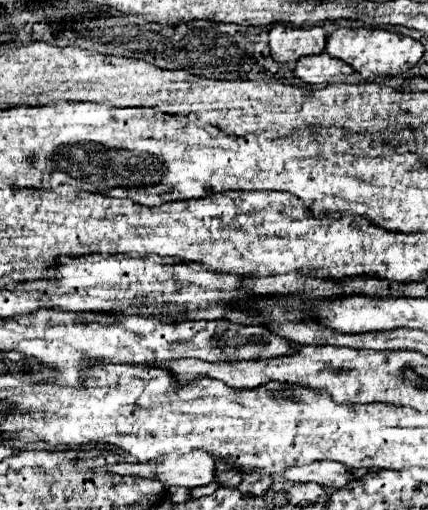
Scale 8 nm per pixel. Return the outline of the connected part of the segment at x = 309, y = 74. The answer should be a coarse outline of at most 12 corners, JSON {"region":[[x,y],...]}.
{"region":[[326,55],[296,61],[294,77],[308,85],[338,83],[354,69]]}

